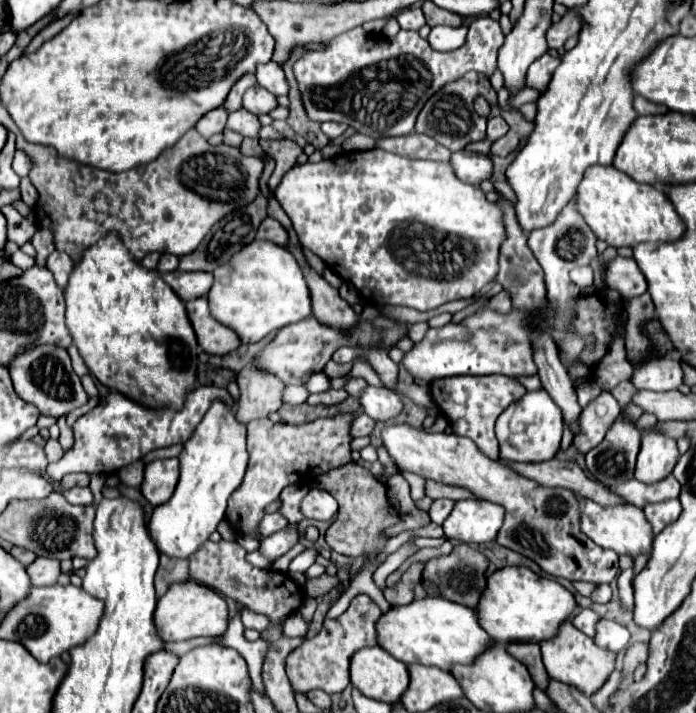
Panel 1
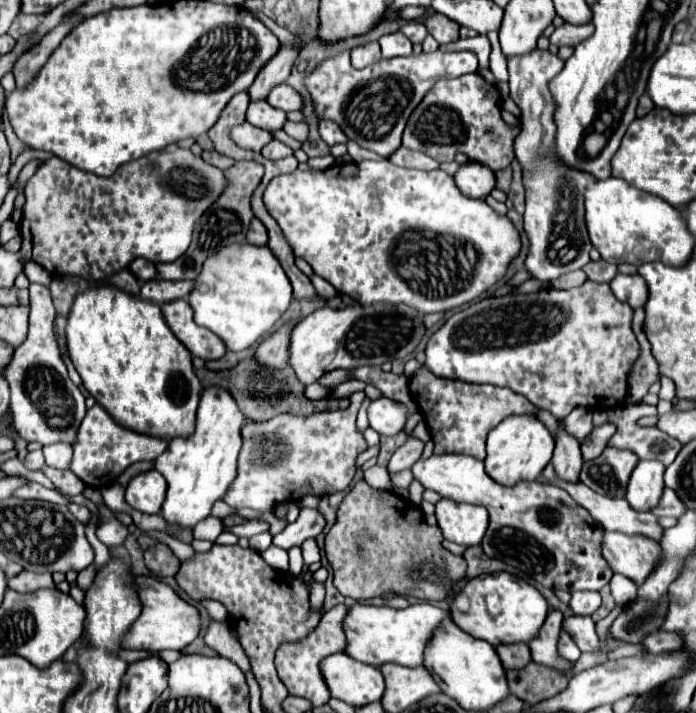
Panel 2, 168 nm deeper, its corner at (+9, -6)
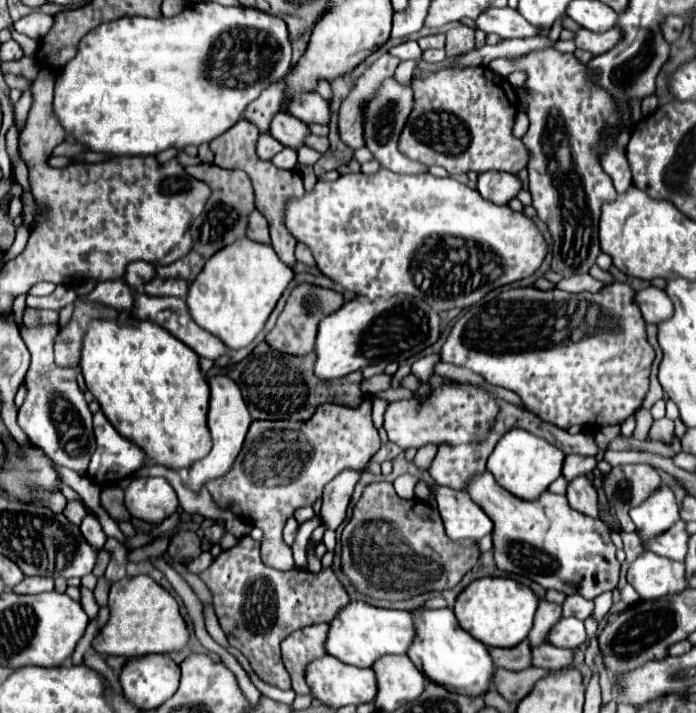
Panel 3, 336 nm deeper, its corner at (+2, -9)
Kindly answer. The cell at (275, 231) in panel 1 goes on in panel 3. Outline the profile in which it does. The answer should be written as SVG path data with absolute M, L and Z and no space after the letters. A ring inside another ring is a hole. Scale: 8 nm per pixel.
M259 211L249 213L247 237L253 241L259 241L259 243L269 243L269 227L267 227L267 221L259 215Z

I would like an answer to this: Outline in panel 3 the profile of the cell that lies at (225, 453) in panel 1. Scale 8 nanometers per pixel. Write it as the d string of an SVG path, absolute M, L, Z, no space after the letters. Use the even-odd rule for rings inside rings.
M217 375L217 377L209 377L207 383L209 383L209 389L211 389L207 425L209 425L209 431L211 431L211 437L213 437L213 449L209 451L207 457L203 457L199 463L195 463L187 471L187 487L191 487L193 491L199 491L201 487L205 487L205 481L215 479L215 477L223 477L227 473L227 469L231 469L231 465L235 463L235 457L241 451L247 429L253 421L245 401L243 401L241 389L233 379L229 379L225 375Z

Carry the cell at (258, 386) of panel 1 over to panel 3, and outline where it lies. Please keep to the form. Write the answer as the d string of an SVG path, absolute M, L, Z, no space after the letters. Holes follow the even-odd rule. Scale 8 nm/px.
M299 283L291 291L291 295L289 295L289 299L287 299L287 303L285 303L277 323L275 323L275 327L267 333L267 343L271 347L279 349L281 353L291 353L291 355L307 355L307 353L311 353L315 349L315 337L317 337L319 321L323 317L335 313L343 303L345 303L345 299L337 291L315 287L311 283Z

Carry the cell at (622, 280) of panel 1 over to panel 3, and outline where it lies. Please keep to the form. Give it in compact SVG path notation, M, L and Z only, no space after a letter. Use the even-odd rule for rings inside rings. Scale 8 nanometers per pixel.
M647 287L643 291L637 291L635 299L637 299L643 319L647 323L659 325L673 315L673 303L671 303L669 295L657 287Z

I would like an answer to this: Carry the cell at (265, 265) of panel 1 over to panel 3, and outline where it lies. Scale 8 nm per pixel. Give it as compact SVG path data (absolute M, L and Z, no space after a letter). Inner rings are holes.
M243 237L207 259L203 271L189 283L187 307L197 325L219 337L229 349L241 349L263 329L291 279L293 271L277 257L271 245Z

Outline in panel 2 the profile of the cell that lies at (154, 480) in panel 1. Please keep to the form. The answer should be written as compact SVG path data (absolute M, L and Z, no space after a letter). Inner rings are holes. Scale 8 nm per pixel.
M148 470L134 476L126 488L126 502L140 512L158 514L166 498L166 480L158 470Z

